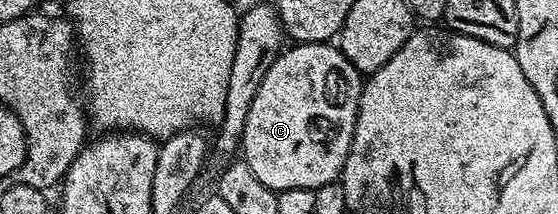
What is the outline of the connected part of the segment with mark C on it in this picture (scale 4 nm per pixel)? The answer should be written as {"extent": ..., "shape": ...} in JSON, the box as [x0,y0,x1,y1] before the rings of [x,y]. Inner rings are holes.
{"extent":[240,43,363,193],"shape":[[[332,43],[286,47],[265,73],[255,93],[240,155],[263,186],[279,193],[292,188],[315,189],[340,177],[359,110],[363,73]]]}

